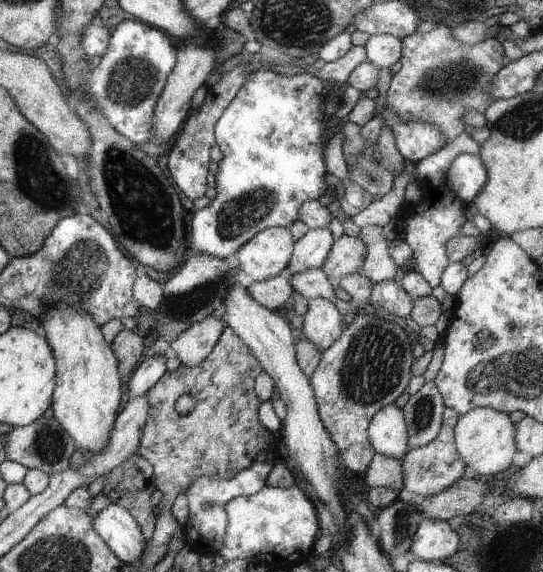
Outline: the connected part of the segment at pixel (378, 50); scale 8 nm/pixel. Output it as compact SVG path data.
M373 35L363 49L367 53L367 63L373 63L377 69L391 69L391 65L401 59L401 39L391 35Z

